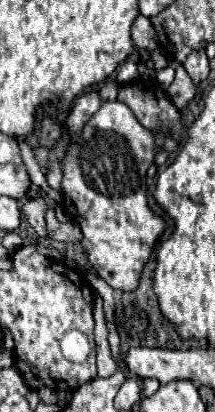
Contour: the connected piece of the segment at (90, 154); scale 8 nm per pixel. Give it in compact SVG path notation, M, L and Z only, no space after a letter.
M104 101L94 117L86 123L80 139L70 145L62 161L64 209L68 217L82 229L84 237L80 243L88 253L88 261L112 289L130 291L138 287L142 267L150 259L150 253L166 227L166 223L152 213L146 199L146 171L154 163L154 155L154 135L138 123L130 107L120 101Z

